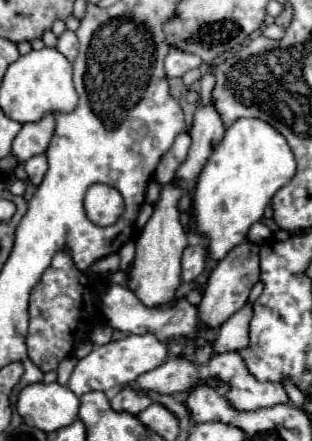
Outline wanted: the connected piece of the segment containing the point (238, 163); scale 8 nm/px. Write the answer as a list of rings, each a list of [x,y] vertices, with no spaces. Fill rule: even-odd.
[[[240,118],[226,128],[220,144],[212,148],[194,192],[196,226],[198,232],[208,234],[208,254],[212,260],[222,260],[236,244],[246,240],[248,228],[264,216],[272,196],[288,184],[294,174],[296,160],[292,150],[284,136],[268,122]]]

